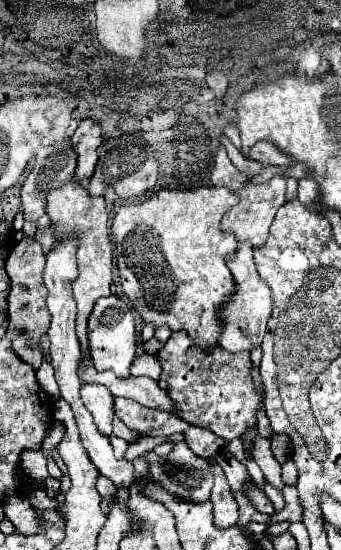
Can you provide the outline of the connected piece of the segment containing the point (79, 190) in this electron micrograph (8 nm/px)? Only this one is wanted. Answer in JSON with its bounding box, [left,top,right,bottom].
[46,180,114,356]

